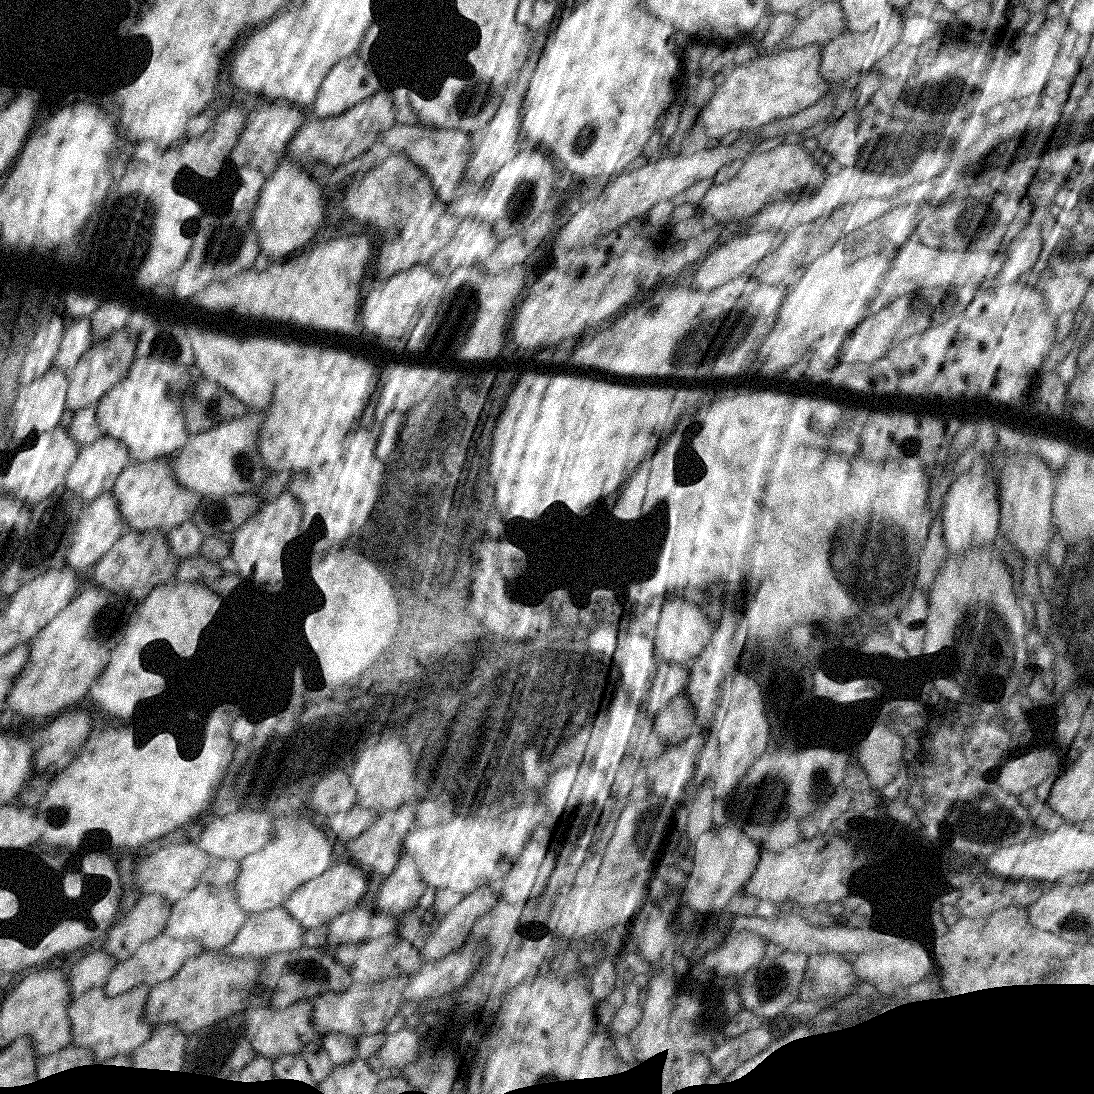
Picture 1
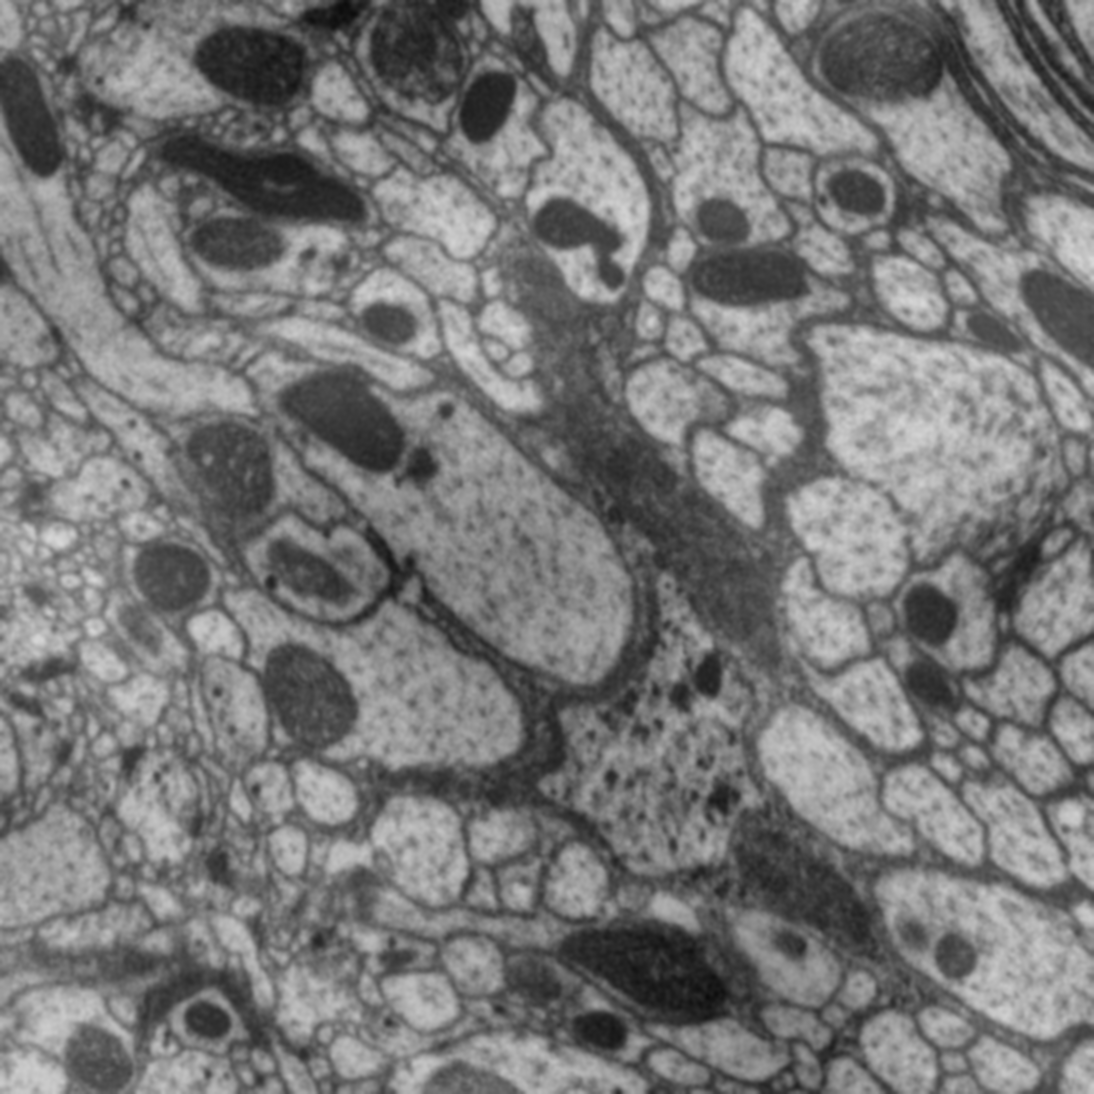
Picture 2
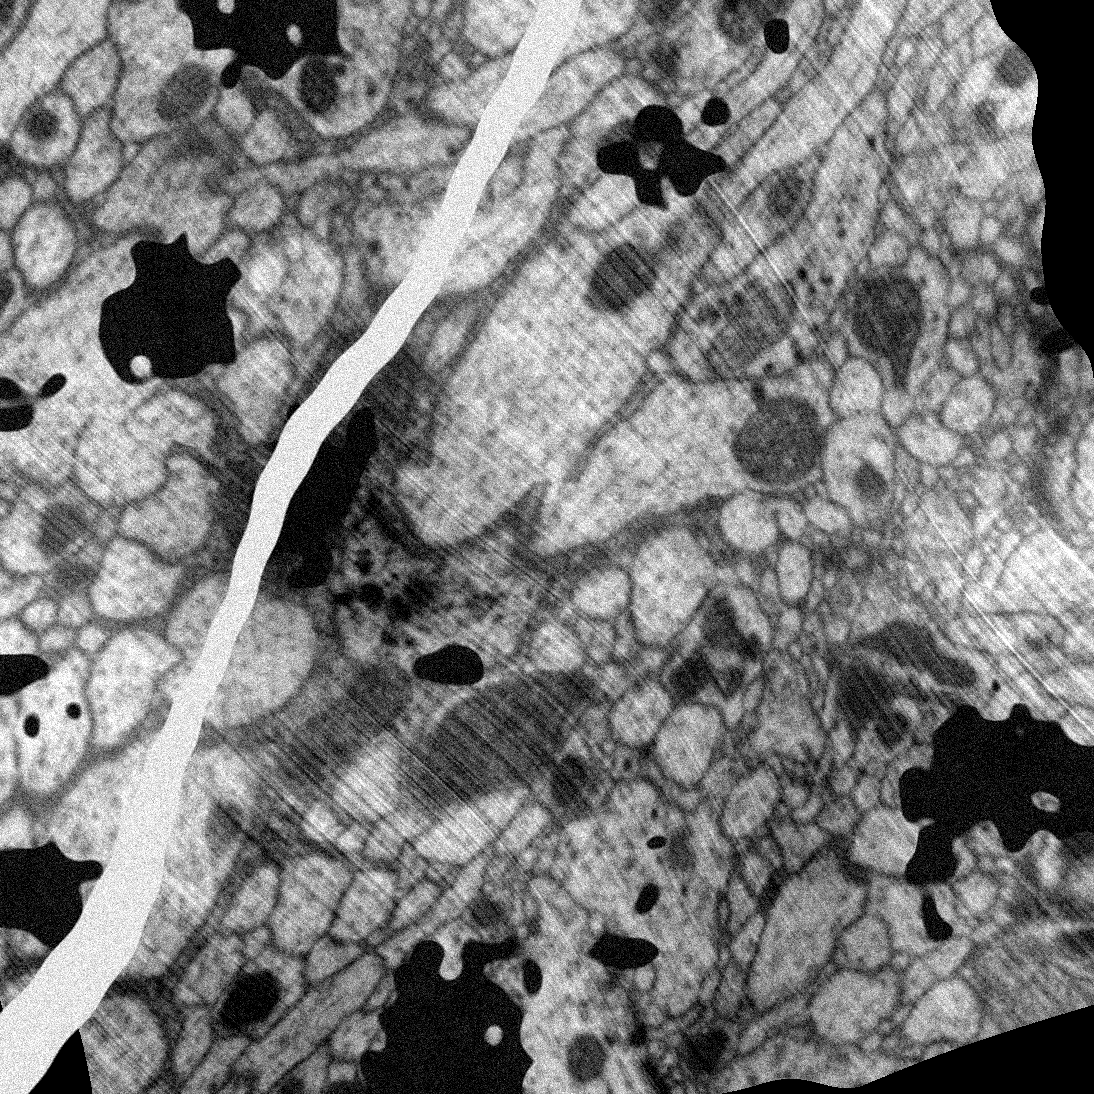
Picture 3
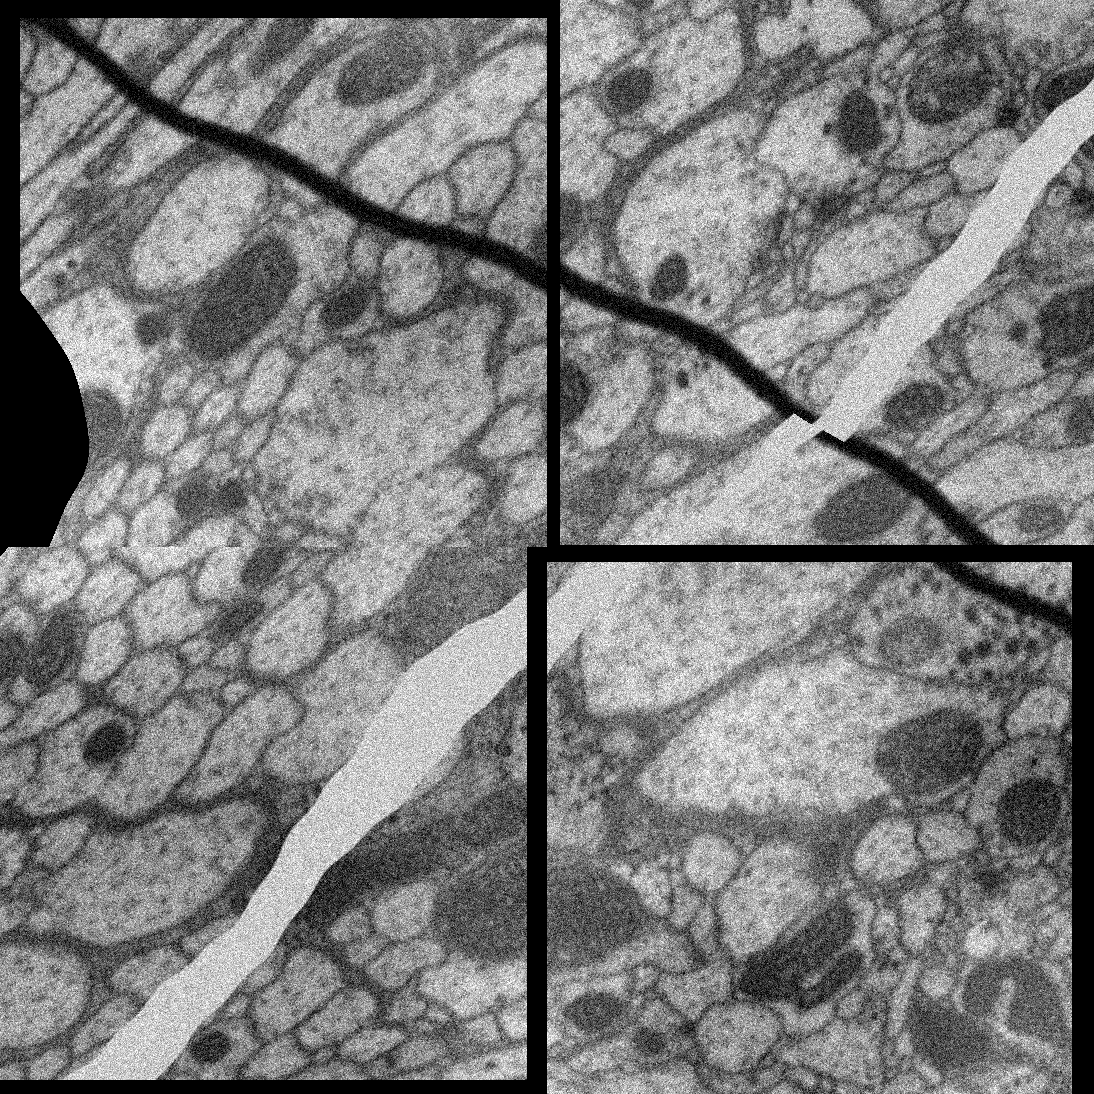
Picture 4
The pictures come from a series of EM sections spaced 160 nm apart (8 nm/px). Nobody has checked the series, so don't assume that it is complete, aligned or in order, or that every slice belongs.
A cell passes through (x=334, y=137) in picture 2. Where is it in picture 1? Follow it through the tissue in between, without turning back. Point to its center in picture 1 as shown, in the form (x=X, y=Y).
(x=847, y=54)

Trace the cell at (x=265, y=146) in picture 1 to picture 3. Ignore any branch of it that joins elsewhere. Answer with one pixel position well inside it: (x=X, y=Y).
(x=9, y=201)

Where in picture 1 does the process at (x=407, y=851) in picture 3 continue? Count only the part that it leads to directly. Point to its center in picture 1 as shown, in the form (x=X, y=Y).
(x=406, y=889)

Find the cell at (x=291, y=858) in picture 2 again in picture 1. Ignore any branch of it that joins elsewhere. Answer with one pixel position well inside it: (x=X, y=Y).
(x=880, y=749)

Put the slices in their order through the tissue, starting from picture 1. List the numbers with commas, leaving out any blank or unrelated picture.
1, 4, 3, 2

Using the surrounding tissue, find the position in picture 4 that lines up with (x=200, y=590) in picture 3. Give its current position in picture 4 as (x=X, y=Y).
(x=367, y=636)

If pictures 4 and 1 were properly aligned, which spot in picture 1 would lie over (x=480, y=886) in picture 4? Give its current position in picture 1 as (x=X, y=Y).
(x=476, y=728)

